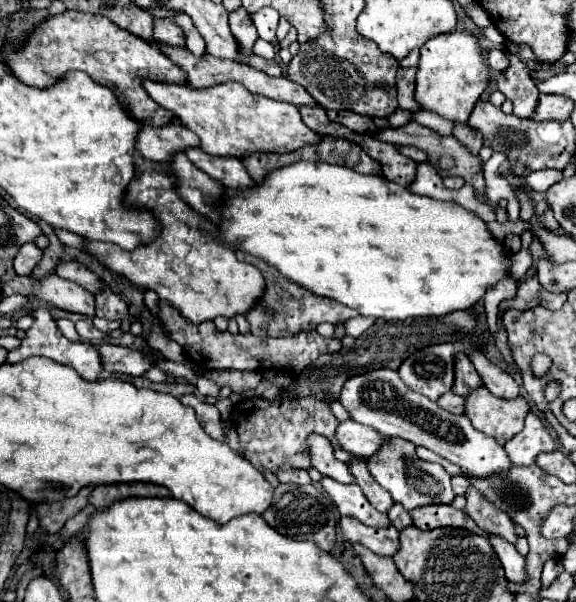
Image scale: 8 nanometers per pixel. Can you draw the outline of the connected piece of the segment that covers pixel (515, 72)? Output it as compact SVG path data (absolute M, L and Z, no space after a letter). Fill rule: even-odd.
M508 52L510 66L496 78L496 88L514 104L514 114L520 118L530 118L532 108L536 108L538 88L530 78L530 68L512 52Z

